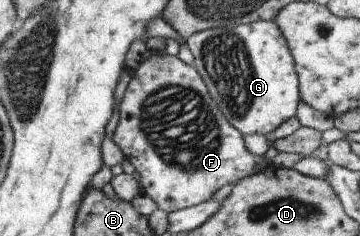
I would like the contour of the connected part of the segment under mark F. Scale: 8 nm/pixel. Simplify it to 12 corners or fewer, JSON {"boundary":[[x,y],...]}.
{"boundary":[[147,51],[112,141],[170,213],[262,169],[191,64]]}

